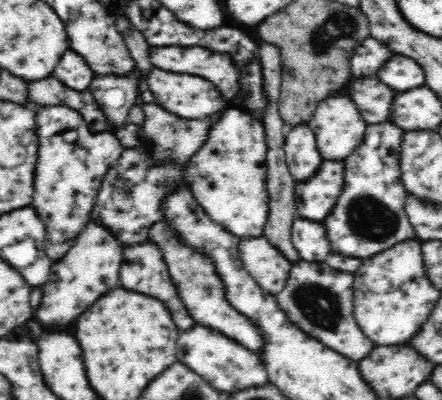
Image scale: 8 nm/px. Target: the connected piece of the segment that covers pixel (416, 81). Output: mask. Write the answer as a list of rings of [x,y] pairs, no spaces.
[[[394,54],[377,70],[375,76],[397,92],[408,91],[425,85],[426,74],[417,61]]]

